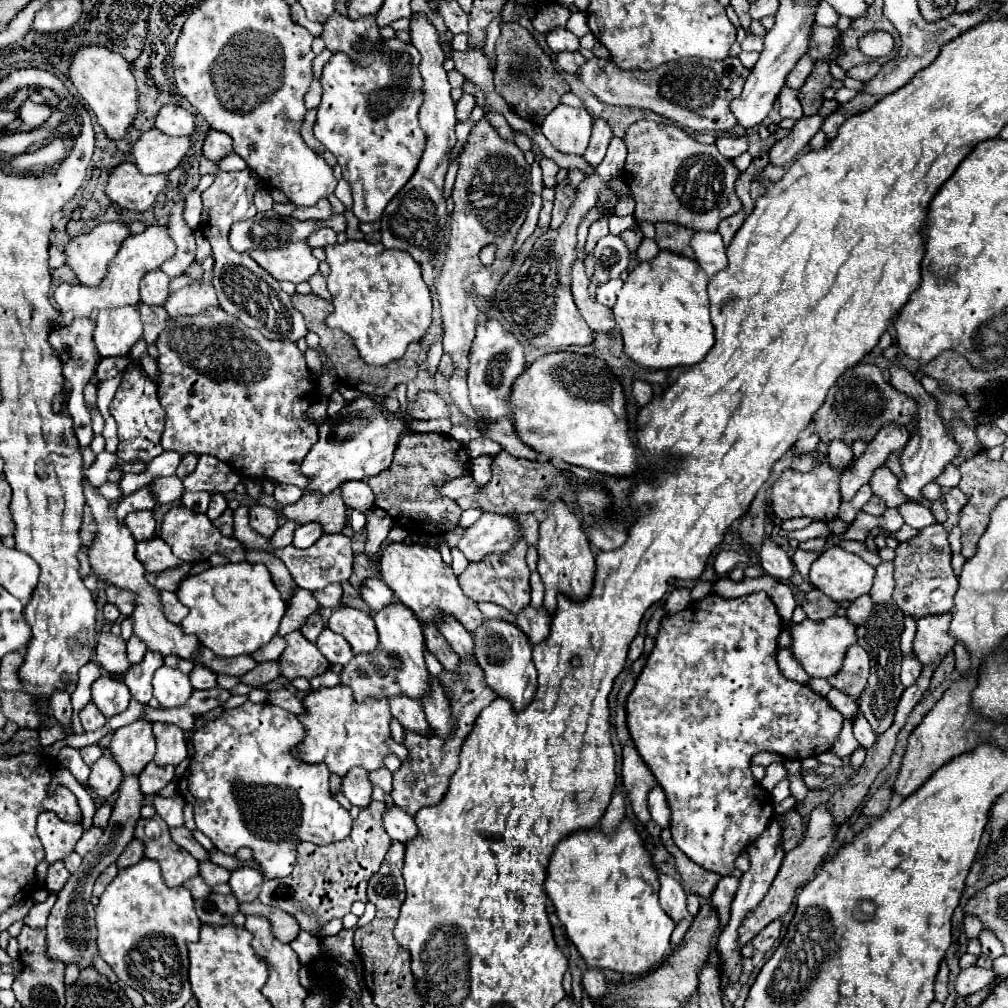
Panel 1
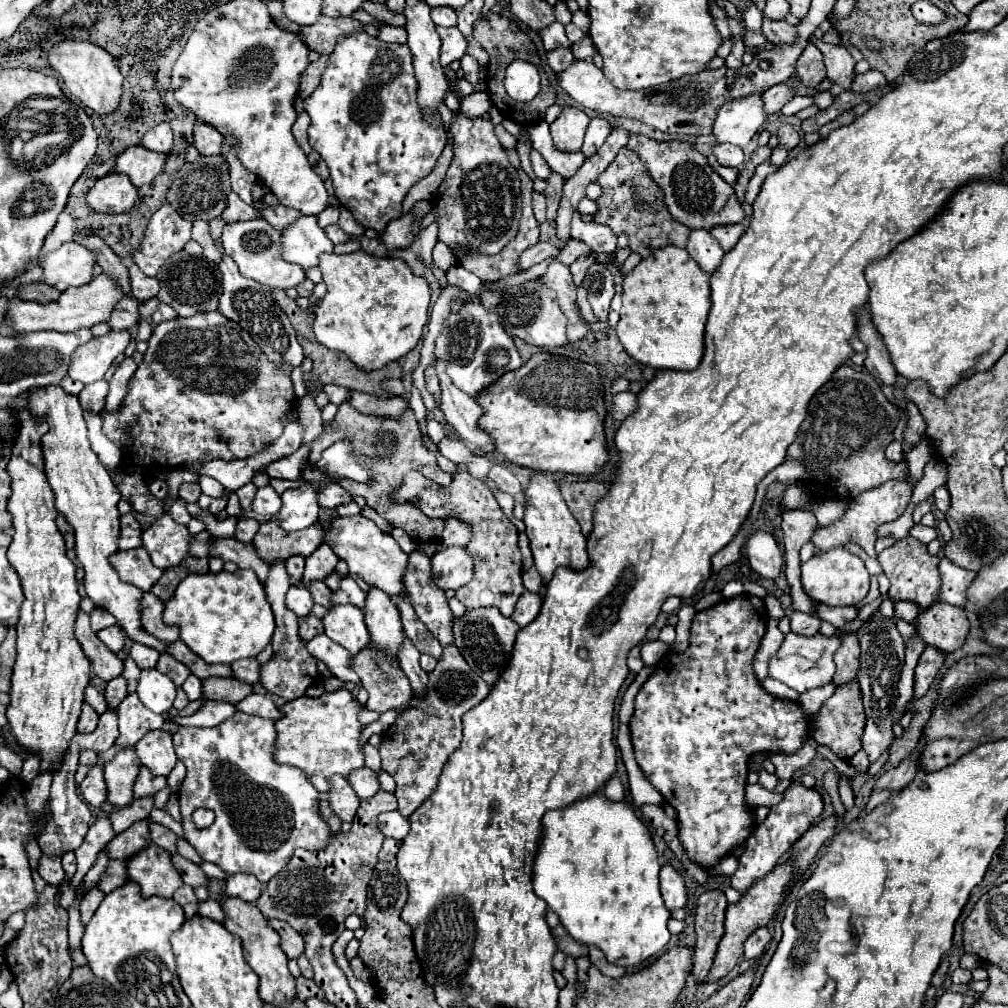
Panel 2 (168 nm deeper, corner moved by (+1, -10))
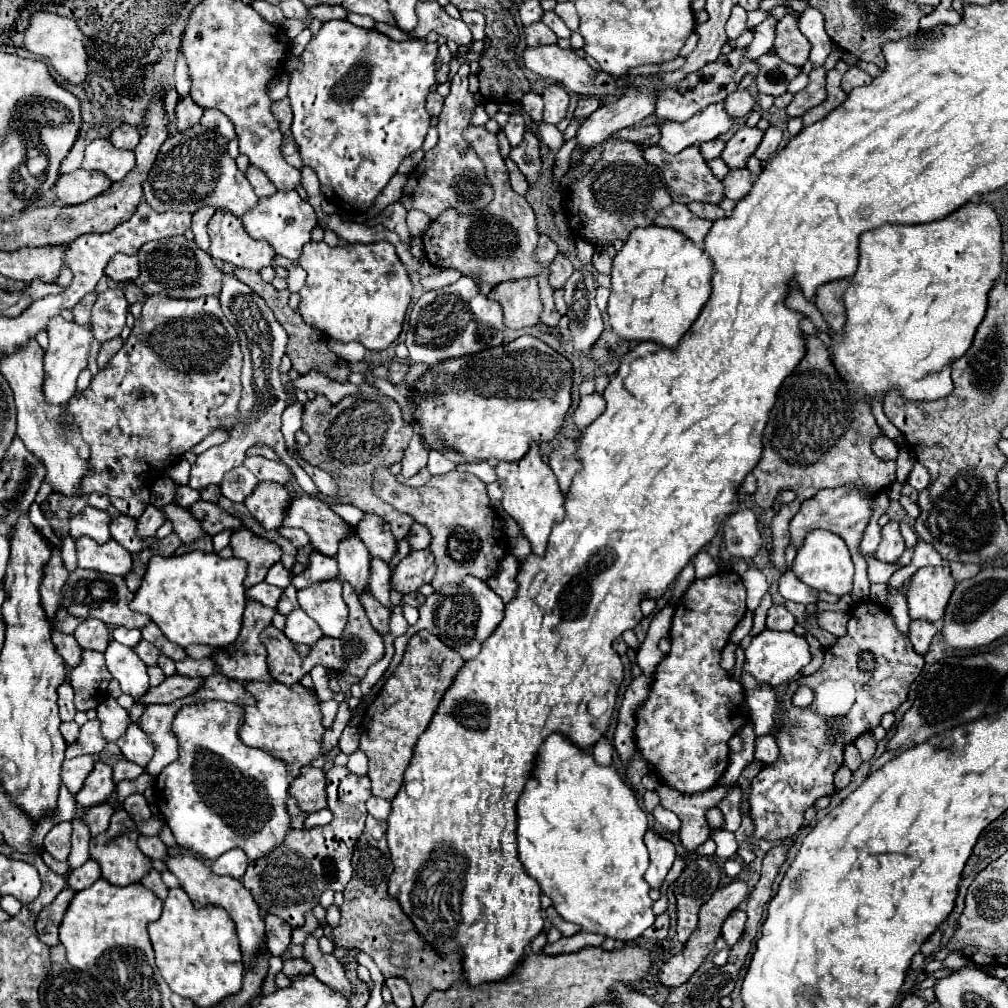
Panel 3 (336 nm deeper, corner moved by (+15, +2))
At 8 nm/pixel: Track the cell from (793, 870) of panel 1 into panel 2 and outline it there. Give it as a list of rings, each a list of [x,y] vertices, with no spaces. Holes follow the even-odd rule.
[[[787,860],[779,866],[775,866],[775,870],[771,874],[767,874],[763,880],[755,882],[753,888],[739,898],[739,902],[735,904],[729,904],[727,906],[727,918],[725,918],[725,934],[719,942],[719,948],[717,948],[717,956],[715,956],[715,962],[713,962],[713,968],[709,972],[709,978],[707,982],[711,980],[721,980],[725,978],[737,964],[739,958],[743,958],[743,942],[757,930],[757,928],[763,928],[763,926],[769,926],[769,922],[777,916],[777,912],[781,910],[783,906],[783,898],[785,898],[785,892],[787,892],[787,884],[791,880],[795,880],[795,862],[793,860]]]

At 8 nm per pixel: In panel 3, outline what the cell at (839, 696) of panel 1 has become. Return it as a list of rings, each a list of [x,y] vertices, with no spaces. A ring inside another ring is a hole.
[[[861,598],[851,604],[849,608],[849,624],[847,624],[847,634],[843,638],[837,638],[837,642],[829,648],[825,648],[825,660],[821,668],[811,674],[811,676],[799,676],[787,686],[787,692],[781,698],[781,708],[783,712],[779,714],[779,724],[777,724],[777,734],[775,740],[779,744],[779,758],[771,764],[763,764],[761,772],[751,780],[751,818],[755,822],[755,838],[763,840],[783,840],[791,838],[797,834],[803,822],[803,814],[807,808],[815,804],[815,800],[823,796],[833,796],[835,786],[833,786],[833,776],[835,770],[843,764],[843,750],[847,744],[853,744],[861,734],[867,730],[873,730],[879,726],[883,714],[895,712],[909,694],[909,686],[913,680],[919,676],[925,660],[919,656],[909,638],[899,634],[893,616],[889,610],[869,598]],[[871,650],[875,654],[875,668],[871,672],[865,672],[859,668],[859,652]],[[797,686],[809,686],[815,692],[815,700],[807,708],[795,708],[791,704],[791,696],[795,694]]]

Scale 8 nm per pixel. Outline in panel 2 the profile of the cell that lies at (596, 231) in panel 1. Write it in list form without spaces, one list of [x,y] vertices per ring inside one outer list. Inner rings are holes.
[[[591,252],[591,254],[579,256],[579,258],[575,260],[575,264],[571,264],[571,274],[573,274],[573,280],[575,280],[575,284],[577,284],[577,286],[581,284],[581,280],[583,280],[583,276],[585,276],[587,268],[589,268],[595,260],[597,260],[597,254],[595,254],[595,252]]]

